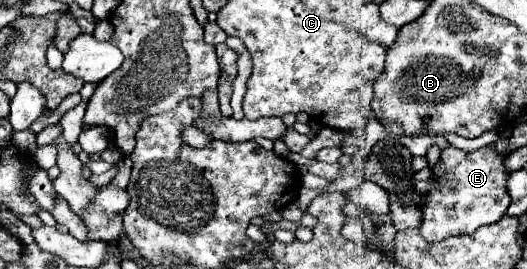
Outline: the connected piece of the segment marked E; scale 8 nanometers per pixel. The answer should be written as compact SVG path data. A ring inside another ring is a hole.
M454 146L442 150L438 164L432 168L434 188L426 196L426 212L422 220L422 236L428 242L440 242L450 236L474 234L484 224L494 224L500 220L510 204L510 196L506 192L506 176L508 172L502 166L502 156L492 150L492 146L484 146L474 152L464 152Z

